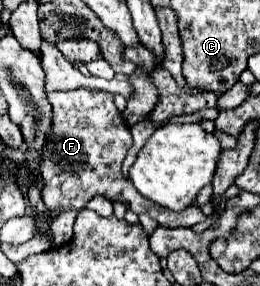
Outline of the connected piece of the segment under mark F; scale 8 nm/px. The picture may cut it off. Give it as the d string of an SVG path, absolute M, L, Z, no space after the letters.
M75 89L75 91L53 91L47 95L51 107L53 107L53 125L51 133L47 133L47 145L43 145L43 165L41 165L41 177L43 177L43 203L49 211L71 211L71 209L83 209L89 199L95 195L103 195L111 201L123 201L127 209L139 213L151 215L159 225L163 227L193 227L195 223L201 223L205 215L199 211L197 205L191 205L191 209L185 209L183 213L167 213L167 209L157 209L153 207L151 211L145 209L143 197L135 193L131 187L129 179L123 179L121 175L121 163L133 143L129 127L123 123L121 113L117 111L113 103L113 95L107 91L97 91L97 89Z

